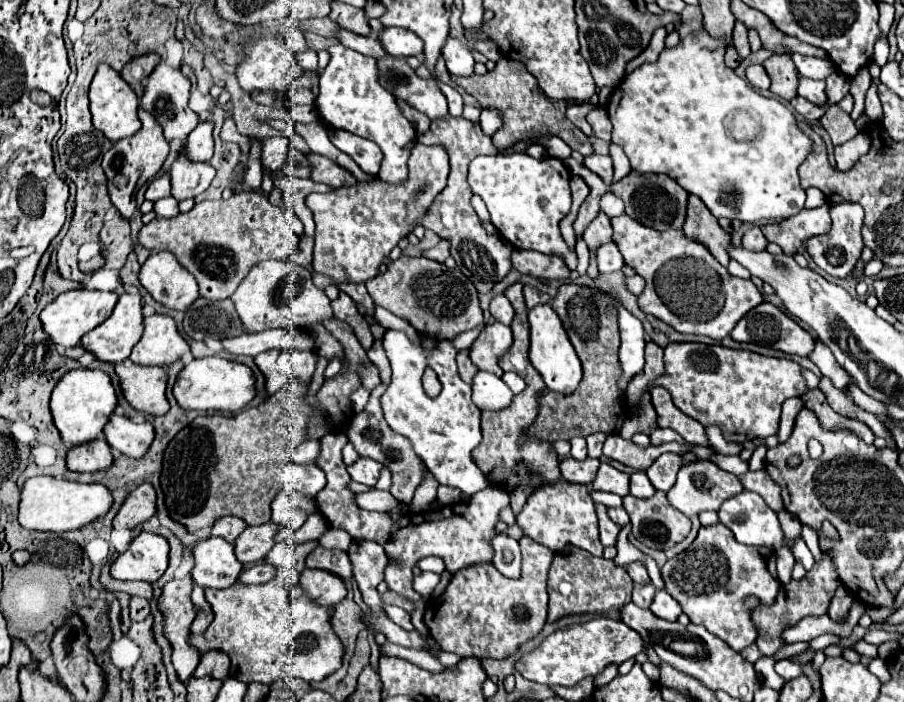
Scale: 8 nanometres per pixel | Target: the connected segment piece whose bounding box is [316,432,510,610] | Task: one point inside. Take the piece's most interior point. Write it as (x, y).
(461, 539)

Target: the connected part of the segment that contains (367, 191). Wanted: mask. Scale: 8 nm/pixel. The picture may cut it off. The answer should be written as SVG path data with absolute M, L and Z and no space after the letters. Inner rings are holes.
M416 144L412 158L408 160L408 168L408 182L400 186L376 180L358 182L350 188L336 188L328 194L308 194L306 206L314 212L316 218L312 272L346 284L360 284L378 276L380 266L388 258L390 250L402 236L412 232L414 224L422 220L436 194L444 190L450 172L448 152L444 146ZM362 208L366 208L370 214L358 214Z

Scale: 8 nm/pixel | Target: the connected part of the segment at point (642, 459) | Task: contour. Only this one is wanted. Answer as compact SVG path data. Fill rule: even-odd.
M610 434L604 440L604 456L618 460L618 462L634 468L634 470L646 470L664 452L683 455L690 452L690 447L678 442L670 442L664 443L662 446L640 448L632 440L622 440L618 434Z

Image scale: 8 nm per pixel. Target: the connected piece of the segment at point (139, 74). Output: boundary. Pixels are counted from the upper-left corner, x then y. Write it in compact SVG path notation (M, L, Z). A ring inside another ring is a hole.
M144 54L140 58L134 58L132 62L128 62L124 68L122 68L122 78L130 84L130 86L136 86L140 82L144 82L152 70L158 66L160 62L160 56L158 54Z

